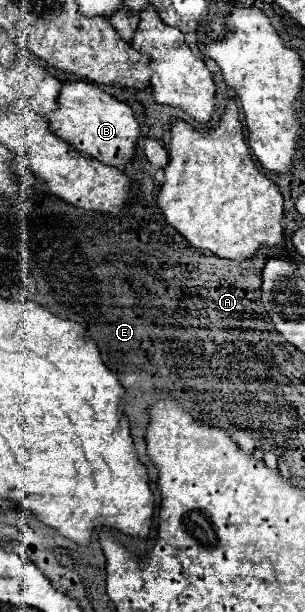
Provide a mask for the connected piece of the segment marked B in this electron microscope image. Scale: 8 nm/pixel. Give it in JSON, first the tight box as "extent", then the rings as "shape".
{"extent":[47,82,141,168],"shape":[[[65,82],[57,102],[57,110],[47,116],[53,134],[71,144],[83,156],[91,156],[115,168],[133,160],[141,130],[133,110],[127,104],[89,82]]]}

